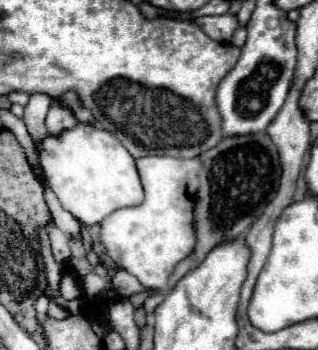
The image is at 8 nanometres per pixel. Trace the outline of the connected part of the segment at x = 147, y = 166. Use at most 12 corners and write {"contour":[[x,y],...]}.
{"contour":[[145,156],[145,200],[99,224],[103,252],[165,290],[195,248],[199,160]]}

